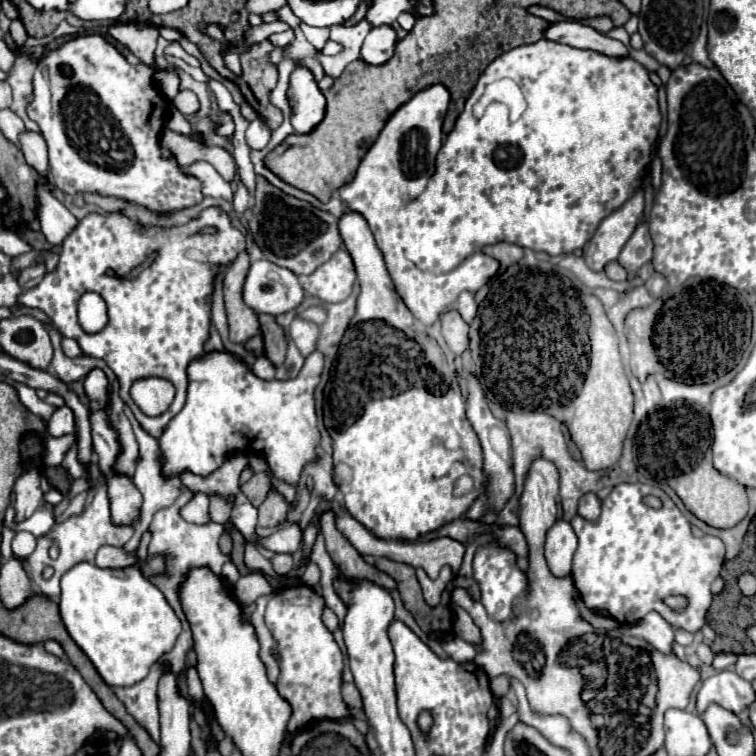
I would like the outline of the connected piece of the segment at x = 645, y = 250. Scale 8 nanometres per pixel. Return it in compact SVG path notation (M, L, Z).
M640 221L638 229L634 229L630 241L624 245L618 261L626 267L628 273L636 273L644 263L652 259L652 241L648 233L648 223Z

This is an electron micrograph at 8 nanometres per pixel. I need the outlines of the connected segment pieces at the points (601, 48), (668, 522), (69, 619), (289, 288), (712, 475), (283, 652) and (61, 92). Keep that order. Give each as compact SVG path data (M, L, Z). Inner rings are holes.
M578 21L552 23L544 35L546 35L546 39L552 39L552 41L558 41L564 45L572 45L578 49L598 51L608 57L630 57L628 49L620 41L610 39L608 35L602 35L596 29L582 25Z
M620 483L612 489L612 493L606 499L602 499L602 513L596 521L586 521L584 517L576 515L570 523L578 535L578 551L574 555L572 579L588 609L608 613L618 623L636 623L646 613L658 611L672 627L680 627L690 633L702 629L702 625L706 623L706 611L712 603L710 585L720 575L724 563L724 545L718 537L712 535L694 537L688 519L680 513L680 509L662 489L644 483ZM646 495L660 497L662 507L652 509L644 505L642 497ZM670 595L688 597L688 607L684 613L674 613L664 603L664 599Z
M88 561L64 573L60 615L70 637L110 687L126 687L142 681L150 667L174 647L182 629L162 591L142 577L138 567L102 569Z
M264 259L252 263L244 283L244 303L256 313L274 317L298 309L304 295L304 287L290 269Z
M706 453L706 457L702 459L702 463L696 469L692 469L690 473L672 477L668 481L668 485L676 491L676 495L682 499L682 503L684 503L684 507L688 511L694 513L700 521L708 523L710 527L718 527L718 529L734 527L748 513L746 487L740 485L740 483L736 483L734 479L718 473L718 469L714 469L714 465L712 465L710 453Z
M308 585L284 587L274 593L266 607L266 625L278 645L280 675L276 681L278 693L292 705L288 723L290 733L298 733L312 721L344 719L350 715L340 695L344 657L332 633L322 623L324 599Z
M102 35L73 38L46 51L32 77L32 101L28 103L26 113L38 123L40 133L48 143L50 171L58 189L72 197L80 191L116 195L162 213L172 213L202 201L200 181L184 175L174 157L166 159L160 155L158 141L168 101L156 91L152 73L154 69L144 63L138 63L136 67L130 65Z

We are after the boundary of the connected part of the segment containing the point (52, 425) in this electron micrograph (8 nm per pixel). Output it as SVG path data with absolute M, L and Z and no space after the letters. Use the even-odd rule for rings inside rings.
M66 405L60 407L60 409L56 409L54 415L48 419L46 431L52 437L62 437L62 435L74 433L76 425L74 425L74 413L72 413L72 409L66 407Z

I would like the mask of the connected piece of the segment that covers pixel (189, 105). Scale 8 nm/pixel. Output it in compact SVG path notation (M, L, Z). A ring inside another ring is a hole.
M180 91L180 93L174 97L174 105L176 105L184 115L188 115L188 113L192 113L192 111L198 109L198 99L194 97L192 91Z

